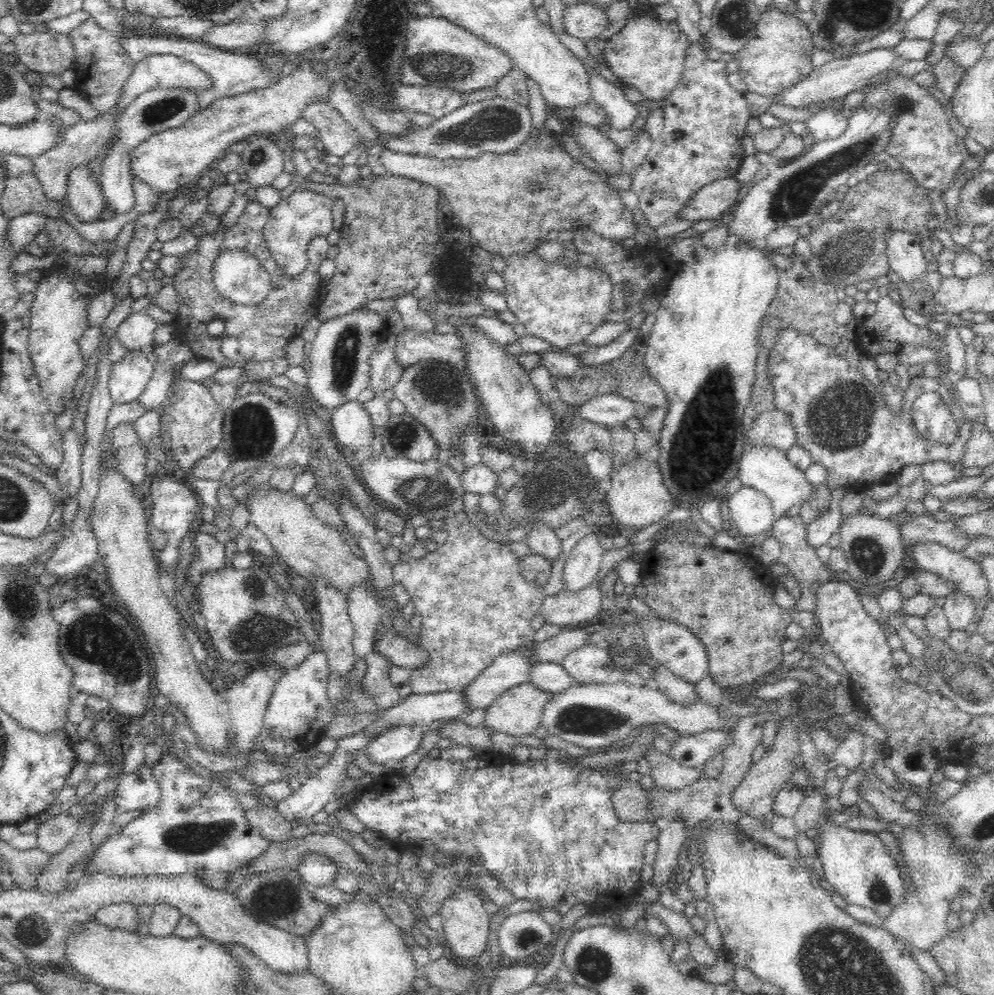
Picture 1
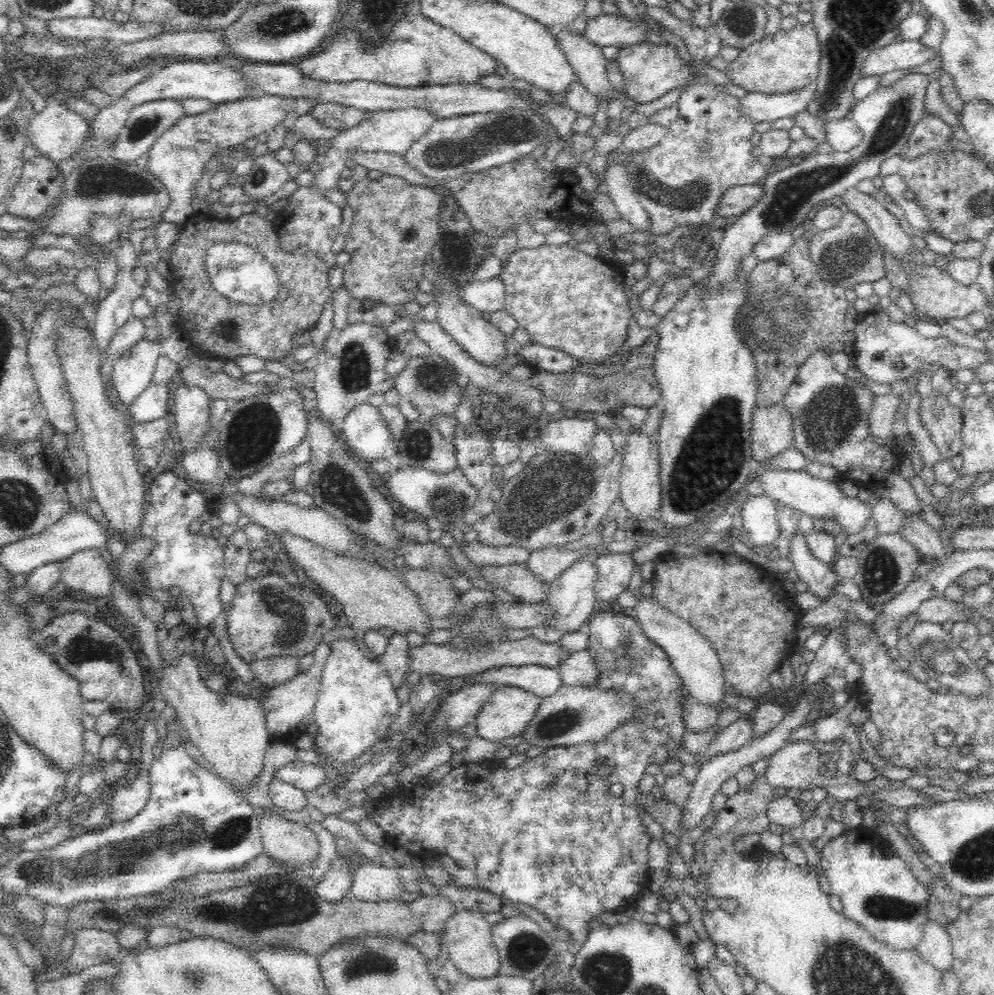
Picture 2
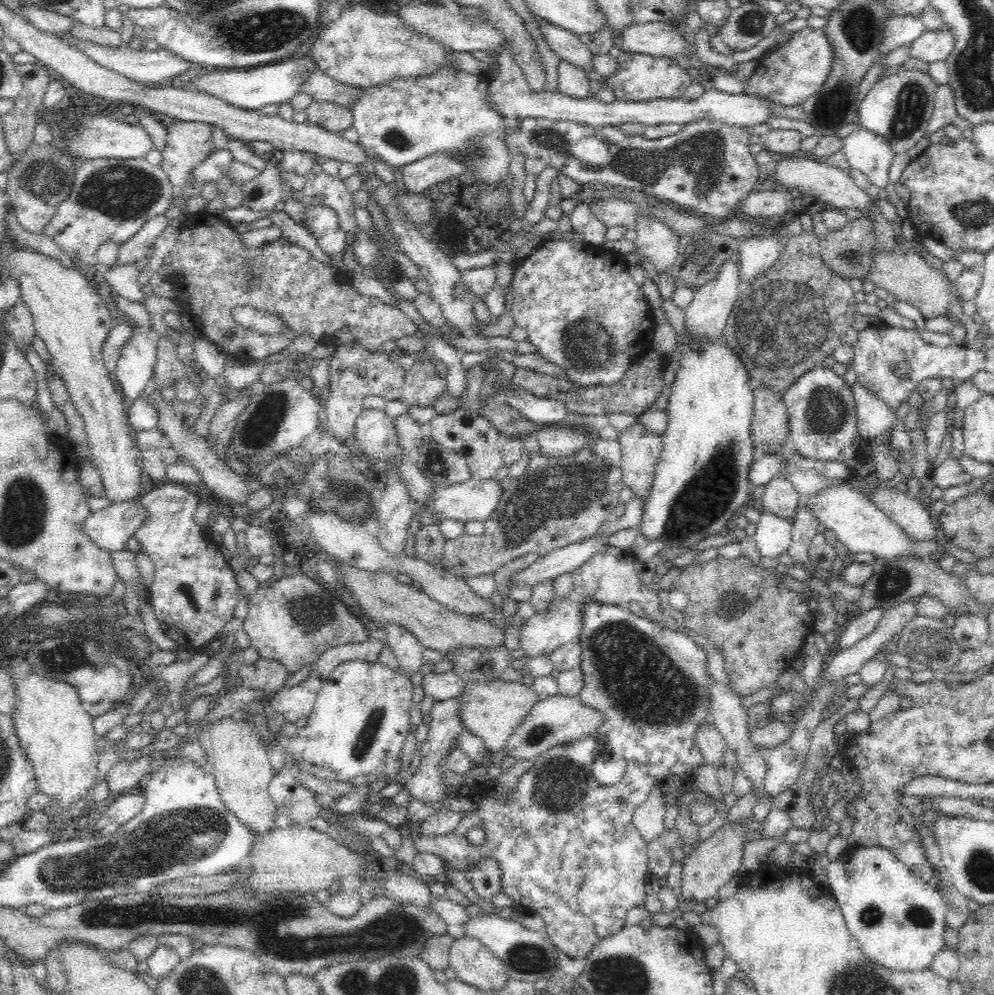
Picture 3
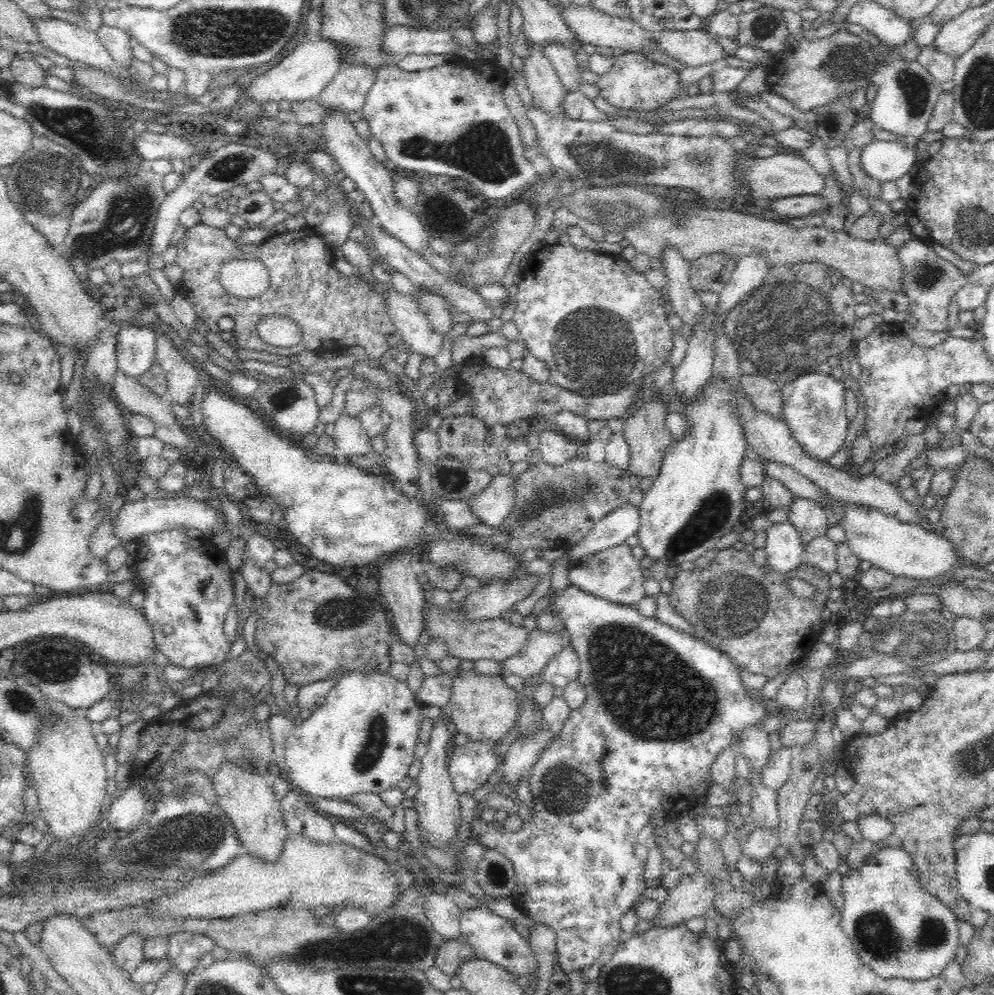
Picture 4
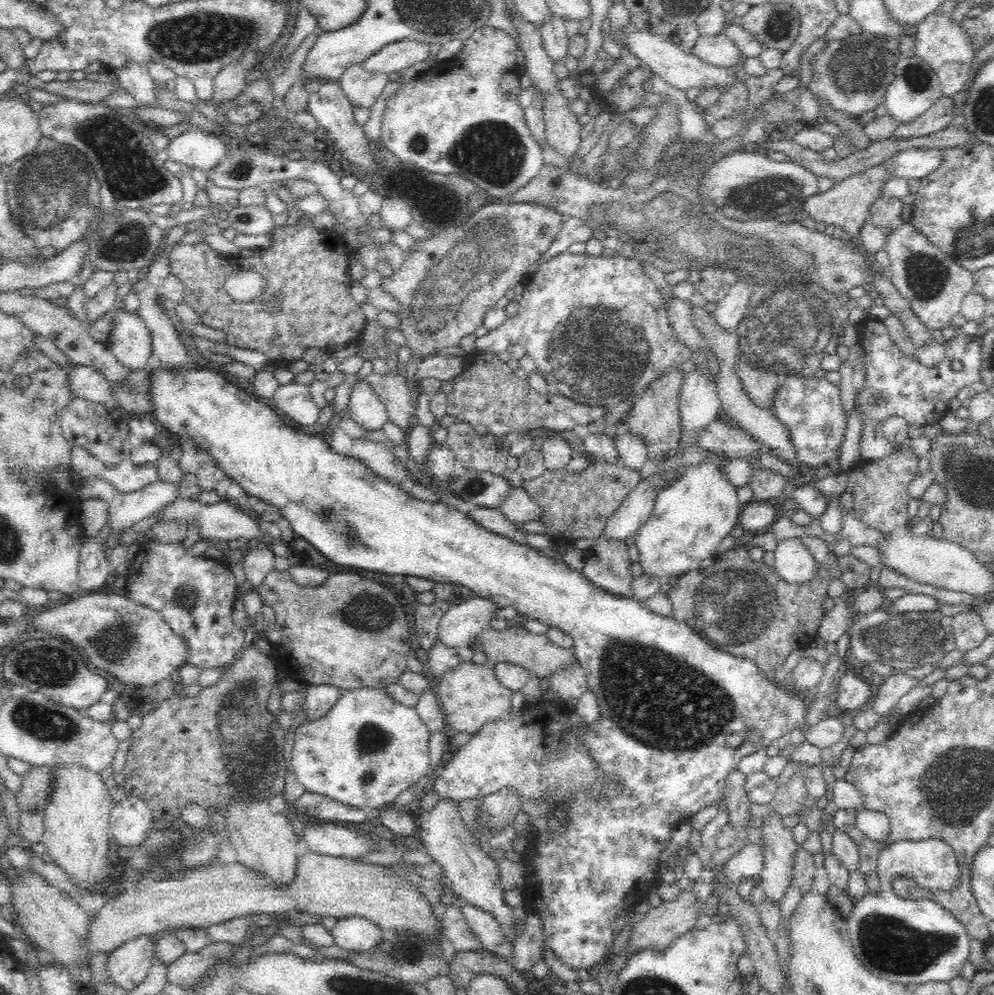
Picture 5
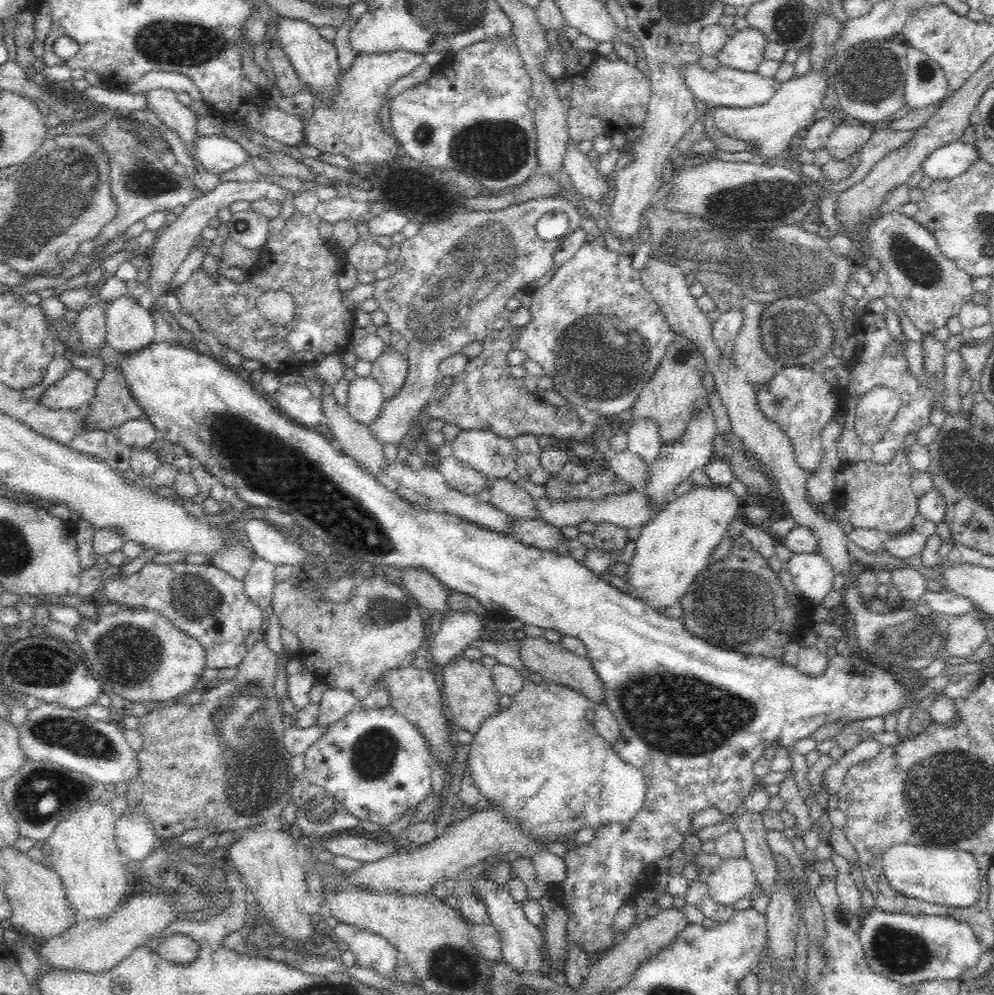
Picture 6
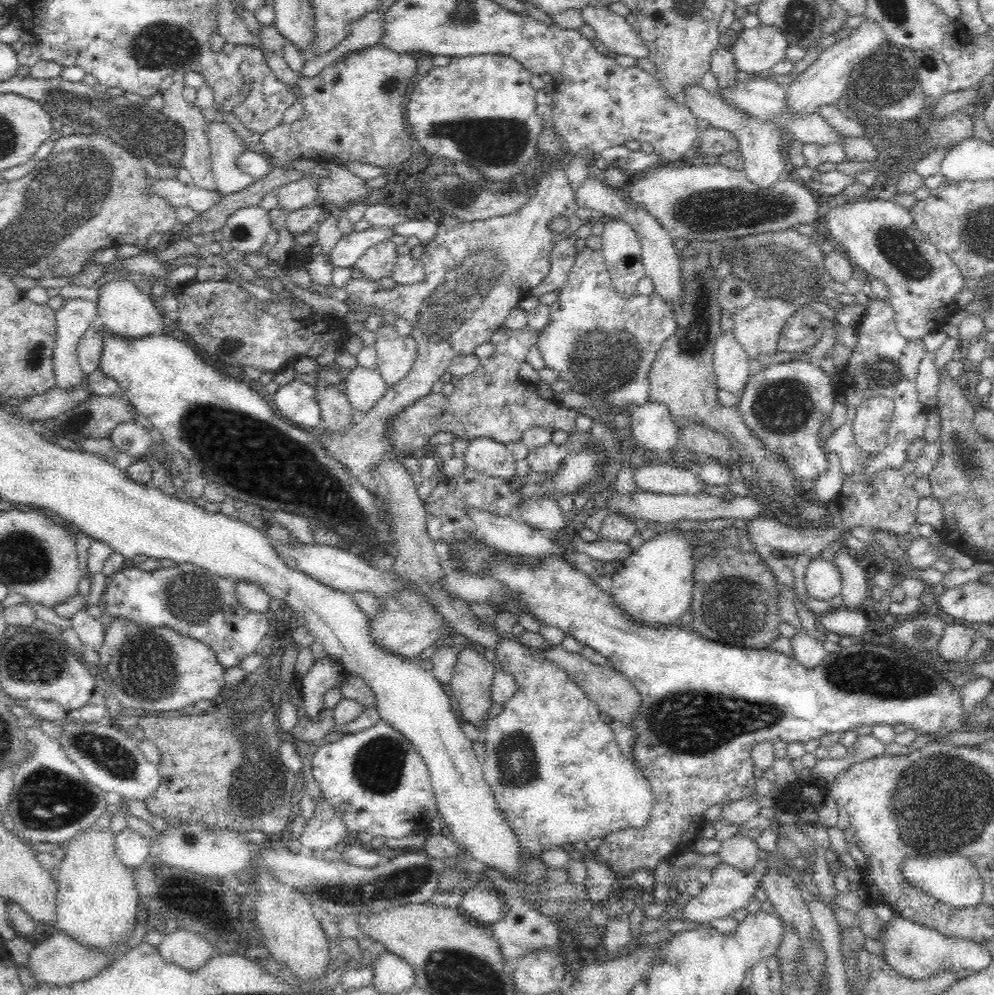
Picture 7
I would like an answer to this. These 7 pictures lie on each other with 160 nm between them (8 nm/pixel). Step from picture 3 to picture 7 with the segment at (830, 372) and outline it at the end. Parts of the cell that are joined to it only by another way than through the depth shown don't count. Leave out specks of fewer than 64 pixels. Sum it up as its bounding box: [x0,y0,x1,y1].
[739,361,835,481]

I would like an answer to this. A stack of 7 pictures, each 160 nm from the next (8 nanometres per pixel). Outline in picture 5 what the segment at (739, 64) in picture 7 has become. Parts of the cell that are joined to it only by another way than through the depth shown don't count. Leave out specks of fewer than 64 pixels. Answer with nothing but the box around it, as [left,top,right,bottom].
[688,33,742,67]

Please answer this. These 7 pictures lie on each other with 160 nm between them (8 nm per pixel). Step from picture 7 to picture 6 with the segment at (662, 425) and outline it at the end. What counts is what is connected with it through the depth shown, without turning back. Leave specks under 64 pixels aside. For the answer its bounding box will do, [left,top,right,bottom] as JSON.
[627,418,662,465]

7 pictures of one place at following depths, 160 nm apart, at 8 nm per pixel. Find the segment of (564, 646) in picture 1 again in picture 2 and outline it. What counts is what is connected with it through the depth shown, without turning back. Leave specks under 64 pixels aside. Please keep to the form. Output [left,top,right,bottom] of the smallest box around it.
[407,635,569,681]

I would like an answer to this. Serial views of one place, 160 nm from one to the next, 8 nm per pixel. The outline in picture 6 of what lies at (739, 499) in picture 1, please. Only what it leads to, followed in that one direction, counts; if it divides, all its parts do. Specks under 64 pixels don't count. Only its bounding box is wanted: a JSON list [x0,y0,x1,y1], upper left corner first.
[786,553,834,603]

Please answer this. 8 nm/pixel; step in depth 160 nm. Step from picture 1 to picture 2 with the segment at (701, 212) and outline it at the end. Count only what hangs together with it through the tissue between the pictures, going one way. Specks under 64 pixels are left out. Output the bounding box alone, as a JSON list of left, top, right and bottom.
[716,184,762,219]

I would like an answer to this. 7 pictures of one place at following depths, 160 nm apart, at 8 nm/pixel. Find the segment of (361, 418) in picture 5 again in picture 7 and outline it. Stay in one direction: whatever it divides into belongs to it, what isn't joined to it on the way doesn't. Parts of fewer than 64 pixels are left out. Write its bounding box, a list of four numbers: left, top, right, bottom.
[341,365,386,412]

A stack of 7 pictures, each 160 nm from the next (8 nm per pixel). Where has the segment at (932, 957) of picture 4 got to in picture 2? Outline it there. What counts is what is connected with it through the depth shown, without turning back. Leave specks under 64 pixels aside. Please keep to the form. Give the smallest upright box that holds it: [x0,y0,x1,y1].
[820,828,930,950]

